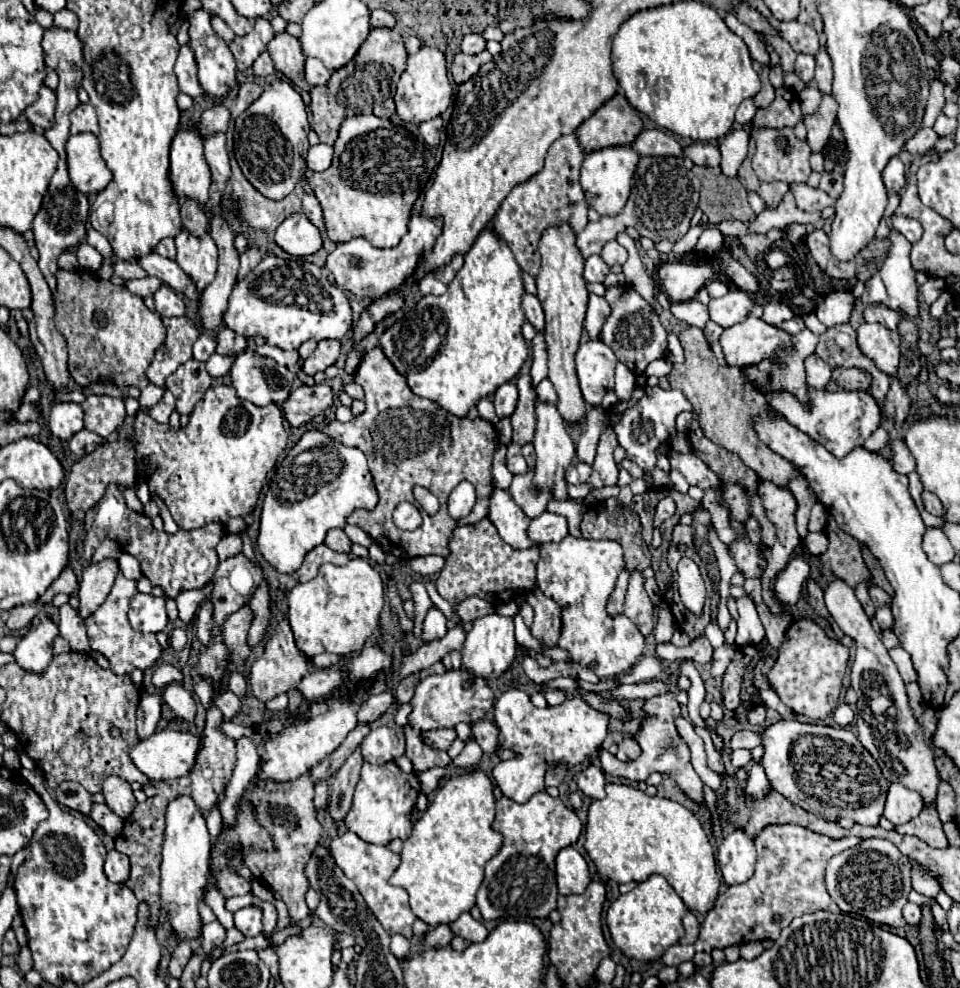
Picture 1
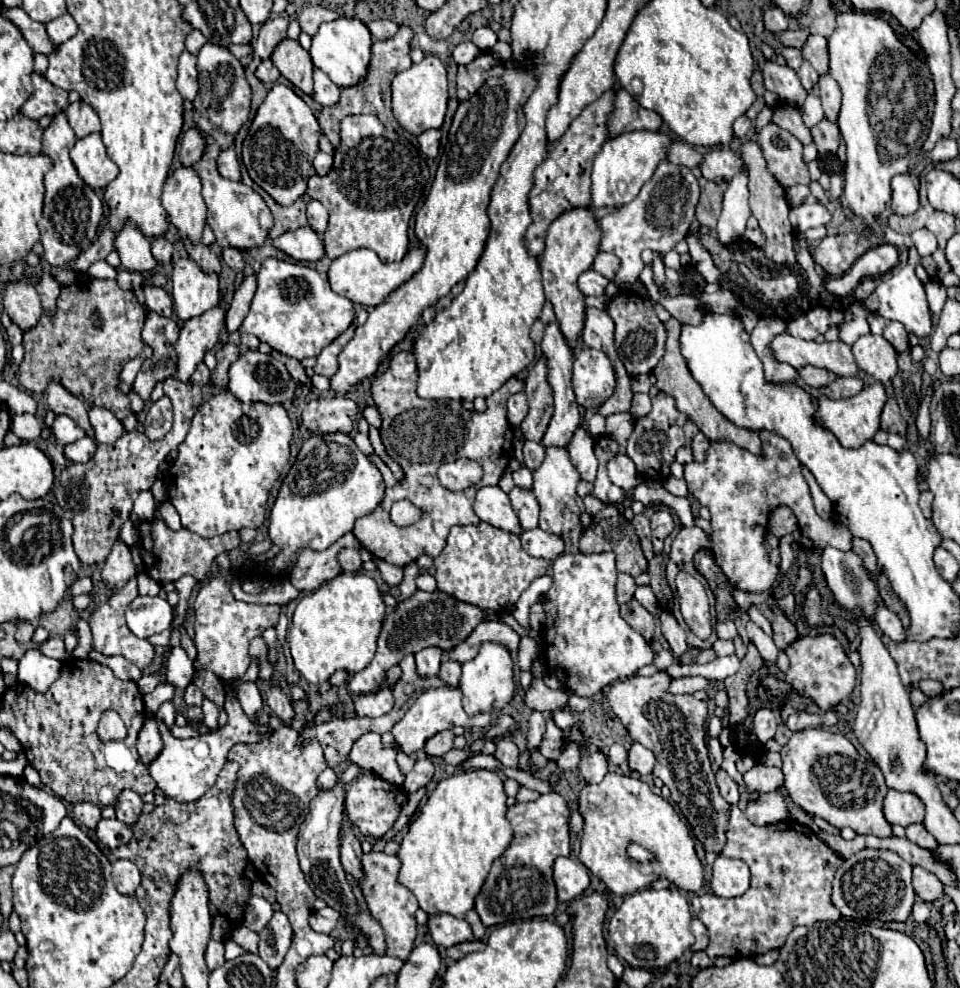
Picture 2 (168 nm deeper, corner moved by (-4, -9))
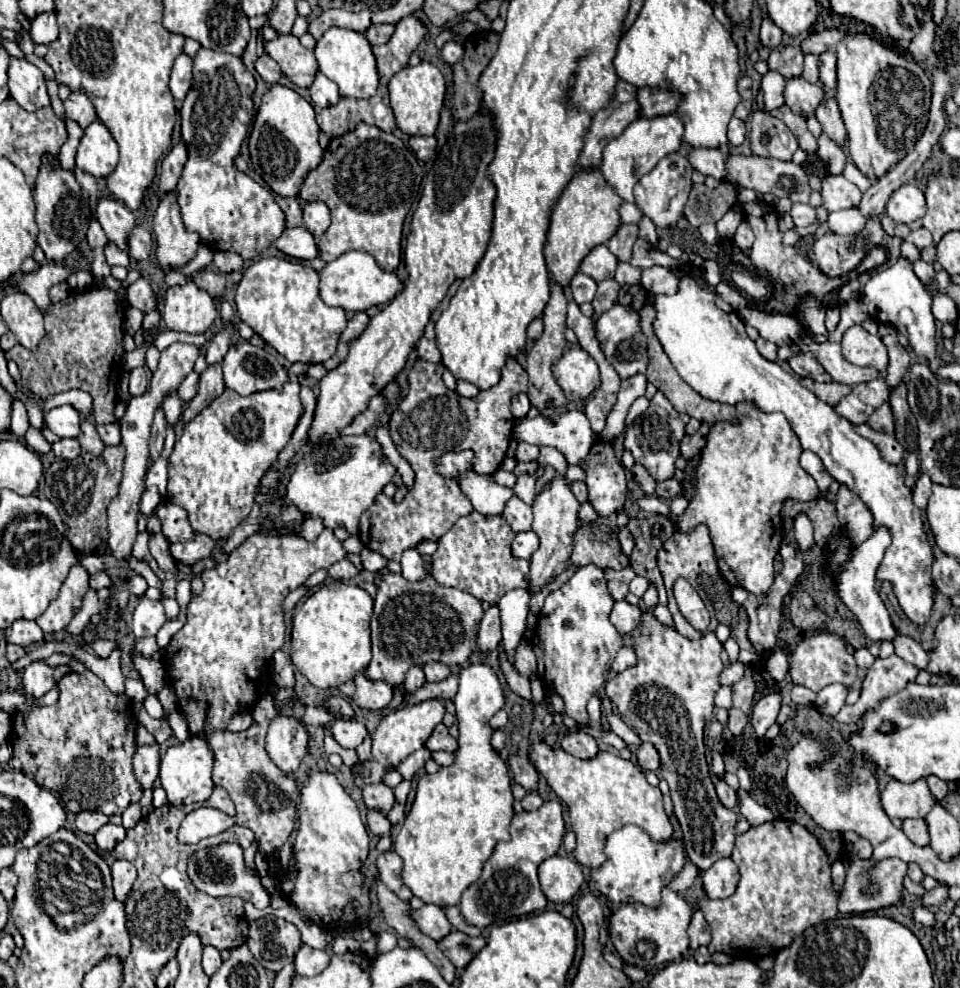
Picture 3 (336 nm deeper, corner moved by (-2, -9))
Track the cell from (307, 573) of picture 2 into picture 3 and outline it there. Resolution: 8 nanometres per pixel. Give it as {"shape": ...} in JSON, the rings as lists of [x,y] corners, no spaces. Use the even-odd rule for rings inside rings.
{"shape":[[[323,529],[315,541],[301,537],[265,537],[261,533],[253,533],[237,549],[233,549],[223,563],[201,573],[203,591],[189,601],[187,621],[183,629],[171,637],[163,653],[167,661],[169,685],[177,695],[179,711],[185,715],[191,735],[209,739],[213,731],[227,731],[229,719],[235,713],[253,709],[259,697],[269,693],[271,687],[261,685],[271,685],[271,673],[267,669],[271,667],[273,653],[285,647],[282,604],[286,595],[305,583],[317,569],[329,569],[345,555],[347,551],[331,529]]]}

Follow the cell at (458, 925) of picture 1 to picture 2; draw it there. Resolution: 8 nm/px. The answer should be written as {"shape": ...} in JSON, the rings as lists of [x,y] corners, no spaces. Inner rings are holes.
{"shape":[[[437,915],[437,917],[429,917],[429,933],[435,941],[435,945],[439,947],[453,947],[457,943],[465,943],[465,941],[473,941],[473,929],[465,919],[457,919],[453,915]]]}

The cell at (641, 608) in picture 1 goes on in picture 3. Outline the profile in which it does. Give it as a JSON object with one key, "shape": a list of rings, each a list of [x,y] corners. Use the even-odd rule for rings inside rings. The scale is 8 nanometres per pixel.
{"shape":[[[617,601],[613,605],[611,611],[611,623],[615,625],[615,629],[619,633],[631,633],[635,629],[635,625],[639,623],[641,617],[641,607],[639,605],[631,605],[627,601]]]}

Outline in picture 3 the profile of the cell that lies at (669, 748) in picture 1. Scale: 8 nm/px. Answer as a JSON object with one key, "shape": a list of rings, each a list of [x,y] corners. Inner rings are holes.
{"shape":[[[643,611],[639,625],[631,633],[633,639],[633,651],[637,655],[637,665],[617,673],[613,679],[607,681],[605,691],[611,703],[617,707],[619,717],[643,739],[653,741],[655,749],[661,755],[661,771],[663,779],[669,783],[671,799],[675,805],[675,817],[679,821],[679,827],[683,831],[683,843],[687,857],[699,867],[709,869],[717,859],[731,857],[731,851],[735,847],[735,823],[737,817],[733,811],[725,809],[715,793],[715,787],[709,777],[709,767],[705,761],[705,745],[703,745],[703,727],[705,721],[714,718],[715,693],[719,691],[719,675],[725,669],[719,653],[723,645],[717,641],[715,633],[703,633],[699,639],[687,639],[681,633],[675,631],[675,627],[661,625],[651,613]]]}

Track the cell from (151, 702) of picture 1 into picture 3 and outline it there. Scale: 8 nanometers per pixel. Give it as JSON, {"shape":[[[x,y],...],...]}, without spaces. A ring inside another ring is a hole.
{"shape":[[[159,745],[137,747],[133,755],[133,773],[143,789],[153,789],[159,773]]]}

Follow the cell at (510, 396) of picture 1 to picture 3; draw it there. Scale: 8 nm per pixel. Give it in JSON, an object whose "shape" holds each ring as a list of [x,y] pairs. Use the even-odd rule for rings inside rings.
{"shape":[[[525,393],[515,395],[513,401],[511,401],[511,413],[513,413],[517,419],[525,417],[525,415],[529,413],[529,407],[531,407],[531,403],[529,403],[529,399],[527,399]]]}

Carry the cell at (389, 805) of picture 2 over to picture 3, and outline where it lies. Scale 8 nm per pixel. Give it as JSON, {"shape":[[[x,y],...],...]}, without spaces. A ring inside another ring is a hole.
{"shape":[[[367,809],[367,827],[373,835],[389,835],[391,831],[391,823],[385,815],[381,815],[379,811],[373,811],[373,809]]]}

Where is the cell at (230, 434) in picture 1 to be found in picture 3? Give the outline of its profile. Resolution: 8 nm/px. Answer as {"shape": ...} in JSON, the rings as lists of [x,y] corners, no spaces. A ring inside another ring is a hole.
{"shape":[[[287,381],[279,391],[259,391],[247,397],[241,397],[231,389],[225,389],[223,395],[219,395],[183,429],[181,437],[175,441],[175,447],[169,455],[167,499],[189,513],[189,521],[197,533],[205,533],[213,541],[223,541],[243,519],[247,519],[255,503],[255,487],[259,479],[277,461],[279,451],[289,443],[299,423],[299,391],[299,381]]]}

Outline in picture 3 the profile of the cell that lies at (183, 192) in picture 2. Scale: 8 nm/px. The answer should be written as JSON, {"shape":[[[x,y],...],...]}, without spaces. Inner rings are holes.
{"shape":[[[169,193],[157,207],[153,219],[155,257],[163,271],[185,267],[197,253],[199,235],[183,227],[177,193]]]}

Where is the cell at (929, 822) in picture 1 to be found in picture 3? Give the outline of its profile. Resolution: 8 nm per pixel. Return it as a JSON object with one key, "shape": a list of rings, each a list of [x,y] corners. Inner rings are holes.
{"shape":[[[903,819],[901,829],[915,845],[929,845],[929,833],[927,833],[925,819]]]}

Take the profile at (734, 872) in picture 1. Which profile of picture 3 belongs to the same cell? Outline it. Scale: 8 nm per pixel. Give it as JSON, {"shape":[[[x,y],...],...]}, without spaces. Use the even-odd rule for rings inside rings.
{"shape":[[[719,859],[711,869],[703,873],[703,889],[709,899],[731,897],[739,883],[737,865],[731,859]]]}

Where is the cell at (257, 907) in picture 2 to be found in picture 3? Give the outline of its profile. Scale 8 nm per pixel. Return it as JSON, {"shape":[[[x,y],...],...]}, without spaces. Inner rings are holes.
{"shape":[[[221,843],[217,847],[209,847],[209,849],[199,849],[195,851],[195,855],[191,855],[191,863],[187,865],[187,873],[191,883],[195,883],[195,887],[207,895],[213,895],[213,891],[229,891],[231,897],[241,897],[249,903],[253,903],[257,909],[265,909],[271,903],[271,897],[267,893],[267,889],[261,885],[261,877],[247,867],[245,859],[243,859],[243,847],[239,847],[239,843]]]}

